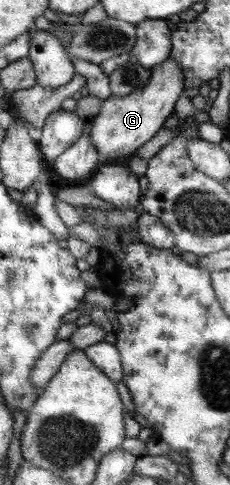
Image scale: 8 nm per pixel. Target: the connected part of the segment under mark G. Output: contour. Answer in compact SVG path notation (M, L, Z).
M168 57L165 62L149 68L148 71L151 77L147 78L147 86L129 95L110 95L102 100L99 113L89 123L89 142L96 148L103 162L123 161L134 156L135 151L159 129L168 125L173 116L173 105L183 91L182 67Z

